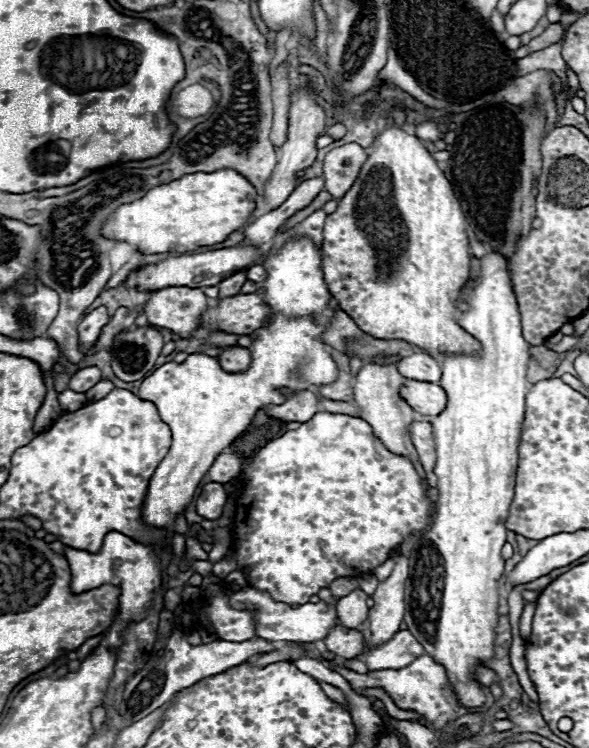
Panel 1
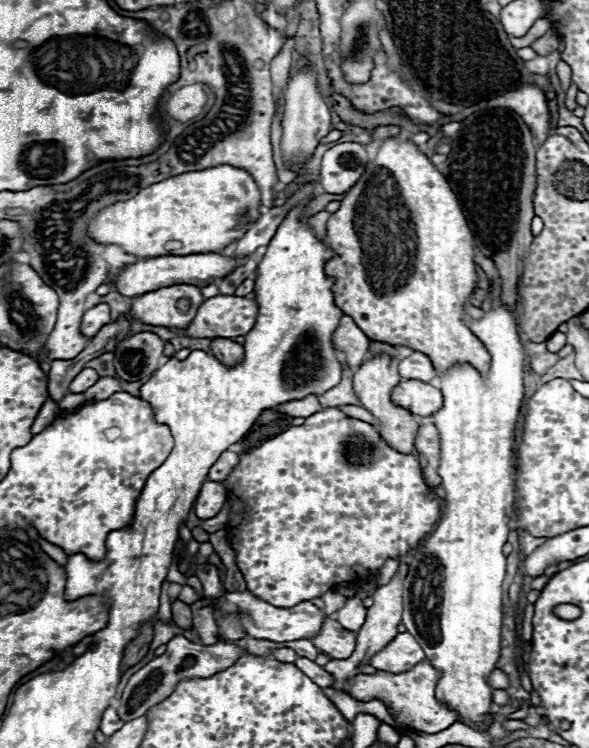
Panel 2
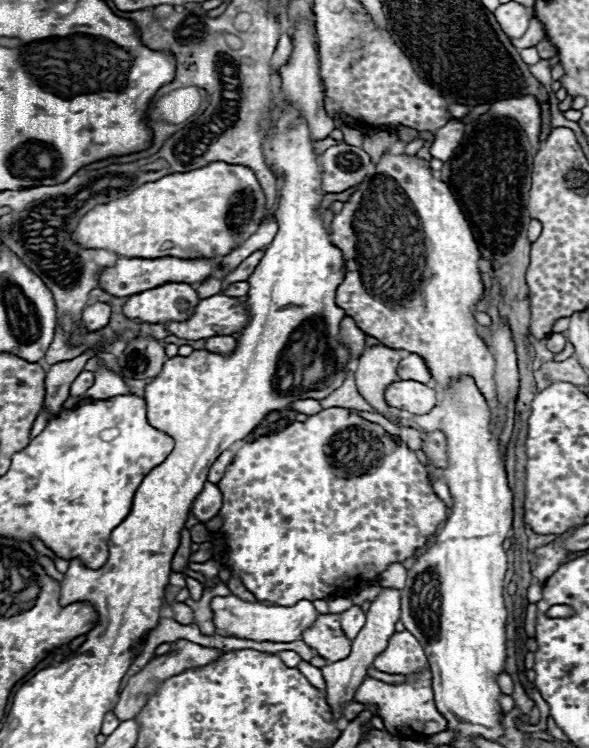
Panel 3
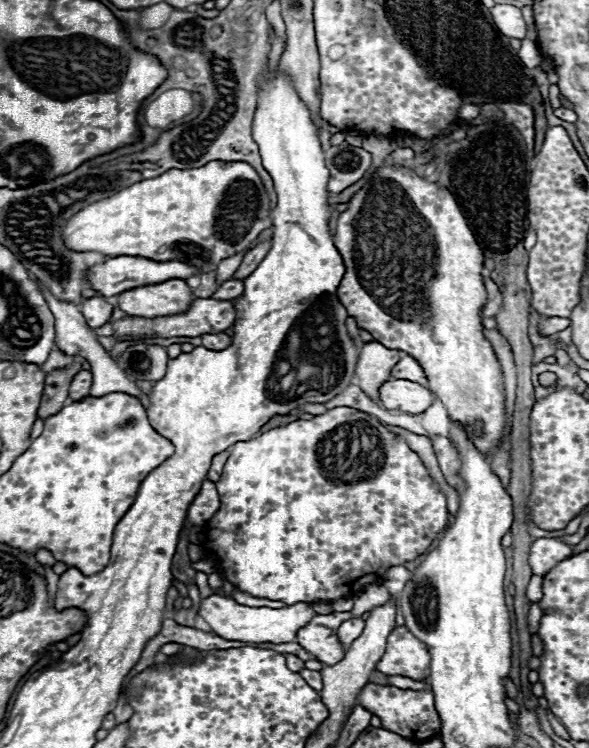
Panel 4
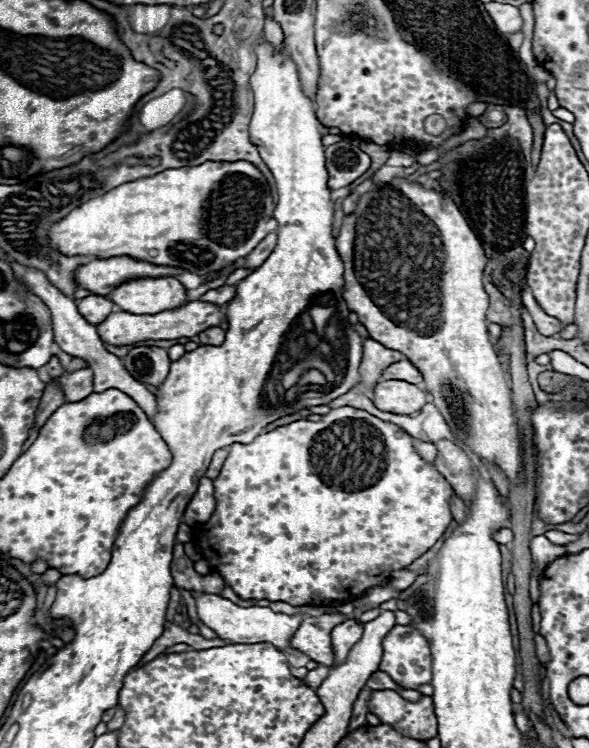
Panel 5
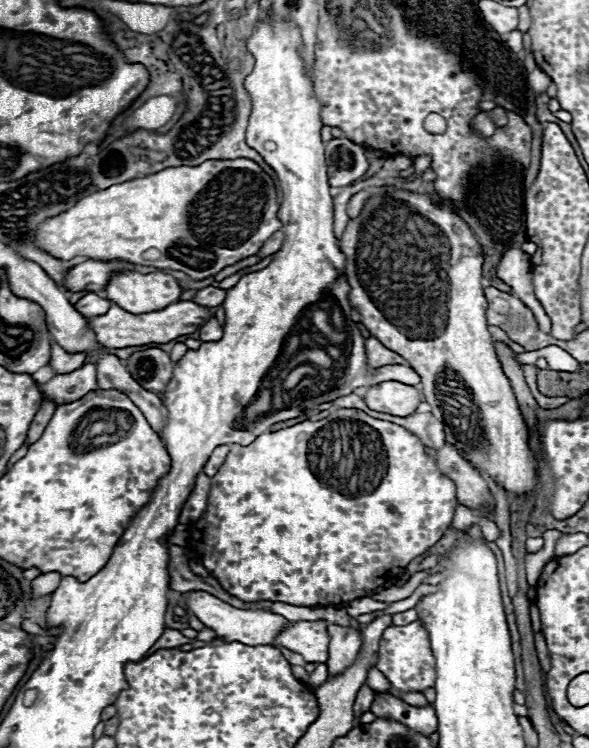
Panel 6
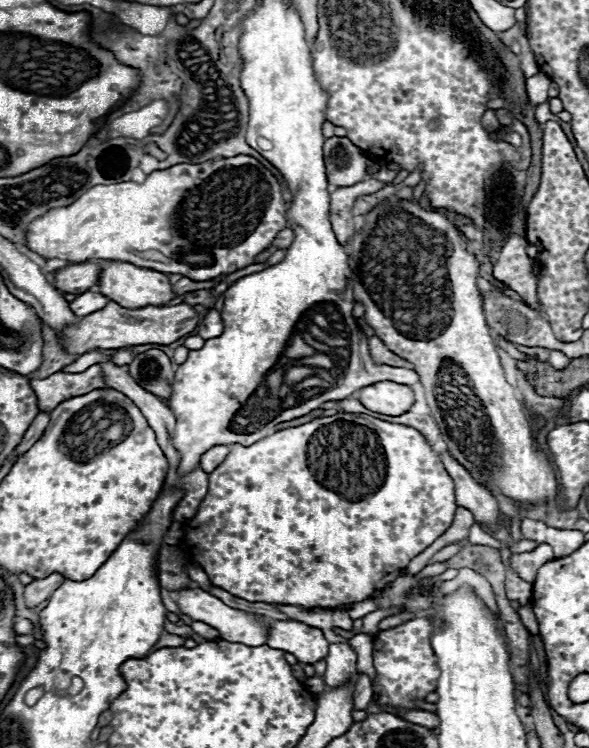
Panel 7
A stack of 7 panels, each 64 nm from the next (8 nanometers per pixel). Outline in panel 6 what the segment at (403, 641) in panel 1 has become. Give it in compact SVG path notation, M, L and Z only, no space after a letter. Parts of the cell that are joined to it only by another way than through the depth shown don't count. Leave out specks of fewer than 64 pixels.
M420 620L410 622L406 626L390 626L384 630L382 640L380 640L376 668L390 682L388 694L400 698L402 692L424 692L426 688L432 688L434 680L436 680L434 664L436 664L436 660L430 650L428 630L424 628L424 624Z

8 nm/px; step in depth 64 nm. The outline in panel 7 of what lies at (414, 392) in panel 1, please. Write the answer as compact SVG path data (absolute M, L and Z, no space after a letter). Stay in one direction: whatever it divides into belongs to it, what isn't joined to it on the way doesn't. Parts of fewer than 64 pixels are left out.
M376 382L358 392L358 400L372 412L400 416L414 404L414 394L408 386L396 382Z

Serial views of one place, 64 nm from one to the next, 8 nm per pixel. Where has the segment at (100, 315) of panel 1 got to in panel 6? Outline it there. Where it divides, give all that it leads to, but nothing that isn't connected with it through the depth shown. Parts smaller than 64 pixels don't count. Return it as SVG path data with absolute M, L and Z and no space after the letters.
M88 292L86 296L82 296L82 298L74 304L74 308L76 308L84 318L88 318L88 316L100 316L100 312L106 312L106 310L110 308L110 300L98 296L96 292Z

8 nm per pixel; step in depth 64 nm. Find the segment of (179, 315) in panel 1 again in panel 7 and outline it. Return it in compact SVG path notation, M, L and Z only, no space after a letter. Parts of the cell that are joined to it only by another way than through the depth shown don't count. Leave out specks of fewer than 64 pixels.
M104 260L102 262L98 290L100 290L100 294L108 296L110 300L124 304L124 308L144 308L144 304L166 304L174 298L172 284L168 282L166 274L162 274L158 270L134 266L130 262L118 262L118 260Z

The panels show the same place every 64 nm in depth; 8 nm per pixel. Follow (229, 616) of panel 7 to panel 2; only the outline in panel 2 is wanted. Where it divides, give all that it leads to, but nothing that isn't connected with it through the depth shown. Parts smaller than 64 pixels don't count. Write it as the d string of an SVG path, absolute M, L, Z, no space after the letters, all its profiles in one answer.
M226 592L220 598L216 598L216 606L222 614L242 614L242 628L250 638L258 640L270 640L270 642L292 642L302 638L312 638L316 632L320 632L320 624L324 622L326 614L316 608L311 601L304 601L292 608L280 608L272 606L260 598L256 598L250 592Z

